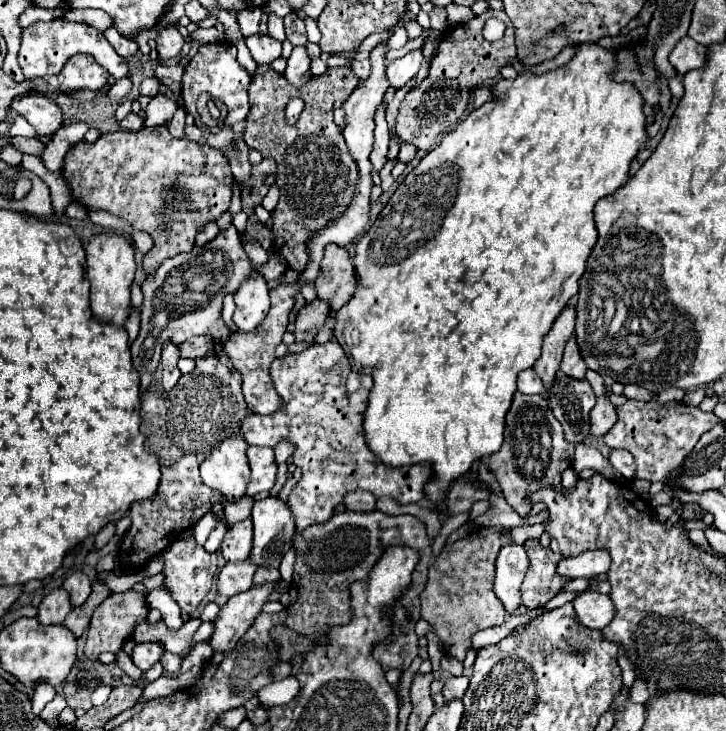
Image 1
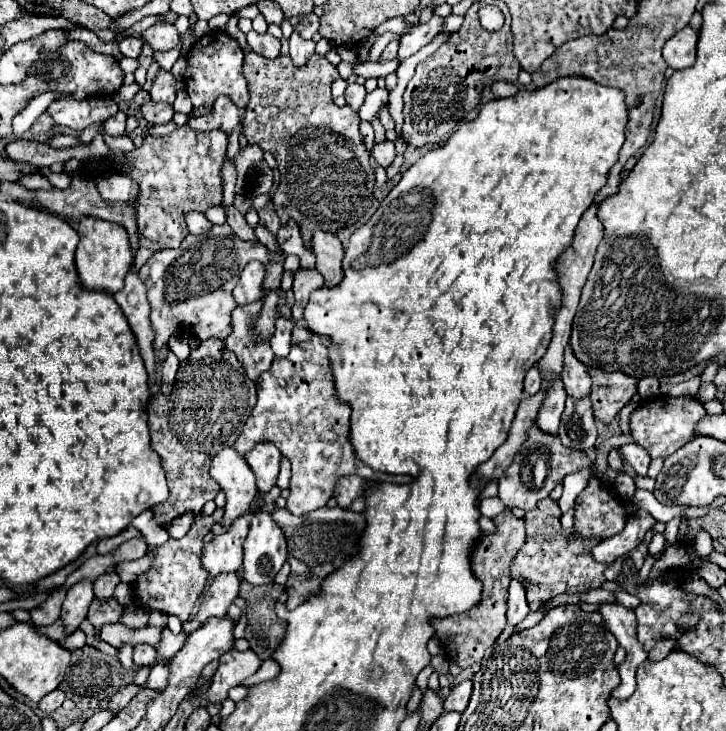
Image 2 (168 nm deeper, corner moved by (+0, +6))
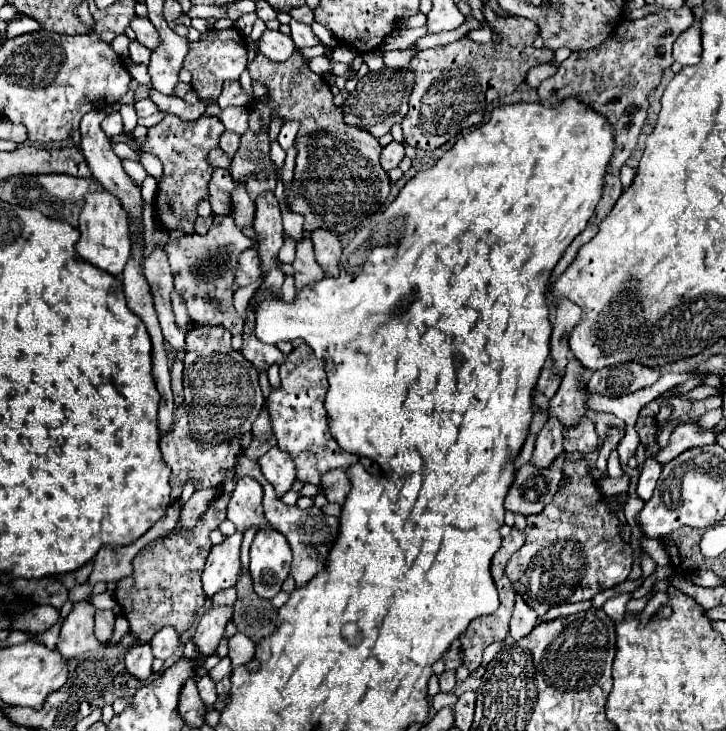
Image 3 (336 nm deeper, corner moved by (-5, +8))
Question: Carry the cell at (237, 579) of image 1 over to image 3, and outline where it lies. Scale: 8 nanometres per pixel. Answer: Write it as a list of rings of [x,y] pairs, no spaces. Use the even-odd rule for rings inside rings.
[[[212,607],[202,615],[202,619],[196,627],[196,633],[192,637],[200,655],[210,657],[216,653],[224,627],[230,619],[232,619],[232,607]]]

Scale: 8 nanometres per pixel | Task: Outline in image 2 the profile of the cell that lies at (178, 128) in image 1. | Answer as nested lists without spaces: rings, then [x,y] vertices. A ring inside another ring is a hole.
[[[145,103],[143,107],[141,107],[141,113],[143,113],[143,119],[147,119],[149,123],[159,123],[159,125],[165,125],[165,123],[169,123],[169,121],[173,121],[173,115],[175,115],[175,111],[173,111],[173,105],[169,105],[169,103]]]

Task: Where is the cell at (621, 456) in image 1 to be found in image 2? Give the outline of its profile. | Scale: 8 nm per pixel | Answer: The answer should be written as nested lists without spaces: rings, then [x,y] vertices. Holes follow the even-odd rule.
[[[627,443],[627,445],[621,445],[619,447],[619,455],[623,459],[623,463],[631,465],[641,477],[647,475],[647,469],[649,469],[649,453],[645,453],[637,443]]]

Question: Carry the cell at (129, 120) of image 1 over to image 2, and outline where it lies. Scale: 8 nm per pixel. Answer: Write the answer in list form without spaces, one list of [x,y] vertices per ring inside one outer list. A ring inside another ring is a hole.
[[[119,111],[117,115],[113,115],[113,117],[109,117],[107,121],[105,121],[105,129],[103,129],[103,133],[107,133],[107,135],[111,135],[111,137],[117,137],[117,135],[123,135],[125,133],[125,123],[127,123],[127,115],[123,113],[123,111]]]

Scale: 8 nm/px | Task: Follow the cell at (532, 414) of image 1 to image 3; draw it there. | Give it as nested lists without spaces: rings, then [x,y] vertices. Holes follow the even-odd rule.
[[[560,455],[550,469],[538,469],[534,465],[522,465],[516,473],[514,485],[506,497],[506,509],[512,513],[520,513],[524,517],[540,513],[558,491],[558,483],[562,479],[562,463],[564,455]]]

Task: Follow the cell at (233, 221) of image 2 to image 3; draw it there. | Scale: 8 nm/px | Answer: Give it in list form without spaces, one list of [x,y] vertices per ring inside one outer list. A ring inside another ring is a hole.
[[[216,169],[212,173],[212,179],[210,179],[210,185],[208,185],[208,193],[210,193],[210,205],[212,205],[212,211],[216,215],[228,215],[230,211],[230,191],[232,189],[232,181],[230,181],[230,173],[224,171],[224,169]]]

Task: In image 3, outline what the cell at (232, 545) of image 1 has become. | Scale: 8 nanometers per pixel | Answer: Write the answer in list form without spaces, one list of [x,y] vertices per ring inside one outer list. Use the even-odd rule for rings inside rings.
[[[236,531],[226,537],[222,545],[212,547],[202,573],[202,585],[208,599],[212,599],[218,591],[236,585],[240,571],[240,543],[242,531]]]

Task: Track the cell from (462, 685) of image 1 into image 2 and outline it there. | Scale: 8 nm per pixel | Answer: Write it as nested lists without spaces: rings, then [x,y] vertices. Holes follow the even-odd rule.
[[[463,679],[461,683],[451,687],[449,697],[445,699],[445,711],[459,711],[459,713],[463,713],[463,709],[469,703],[469,697],[471,697],[471,681]]]

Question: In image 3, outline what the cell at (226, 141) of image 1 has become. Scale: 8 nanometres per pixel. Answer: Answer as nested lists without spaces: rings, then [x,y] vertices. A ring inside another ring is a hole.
[[[226,81],[218,97],[218,105],[228,107],[228,105],[244,105],[244,103],[250,103],[250,97],[244,93],[240,81]]]

